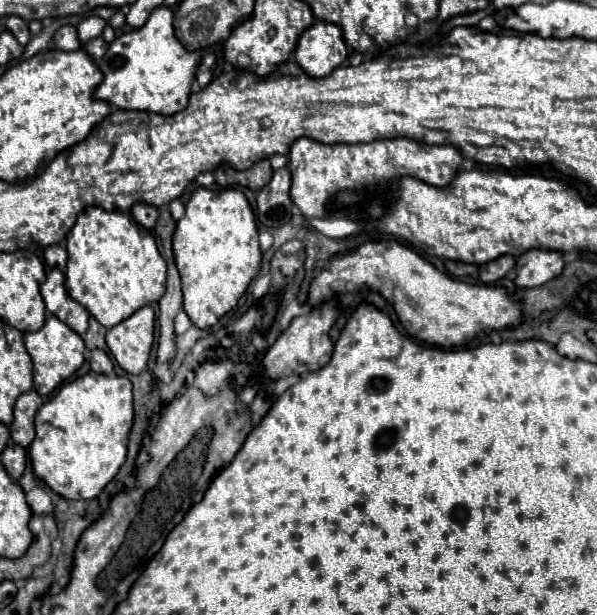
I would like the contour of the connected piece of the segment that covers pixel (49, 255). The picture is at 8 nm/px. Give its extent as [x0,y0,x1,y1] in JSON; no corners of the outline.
[44,245,68,271]

